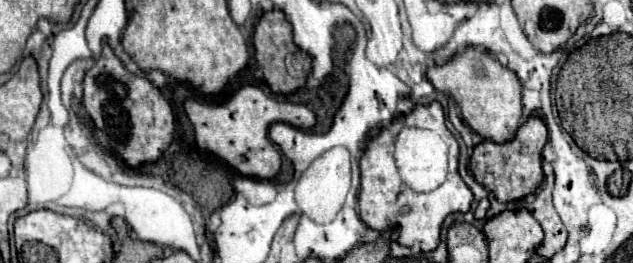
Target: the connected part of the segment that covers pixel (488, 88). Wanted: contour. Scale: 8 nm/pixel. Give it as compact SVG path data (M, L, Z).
M466 47L454 55L444 65L434 65L426 71L430 83L444 93L450 93L460 111L462 119L470 125L474 133L494 143L506 143L516 133L522 119L522 83L518 75L500 65L488 51L478 51L476 47Z

